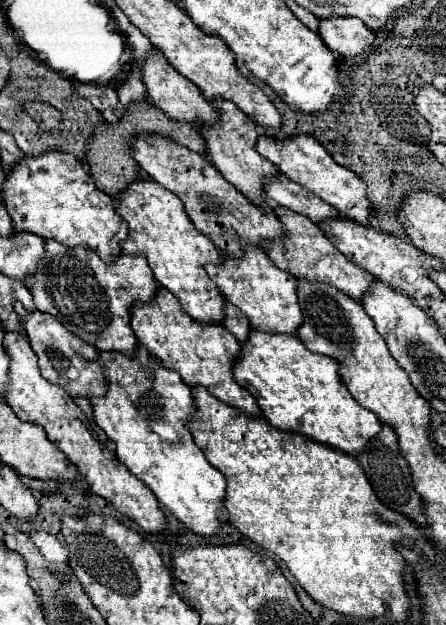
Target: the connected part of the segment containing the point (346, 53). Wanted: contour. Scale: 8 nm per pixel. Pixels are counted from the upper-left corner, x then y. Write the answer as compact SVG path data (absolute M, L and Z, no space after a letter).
M330 17L320 21L318 33L330 51L338 57L360 57L370 53L376 43L376 35L356 17Z

